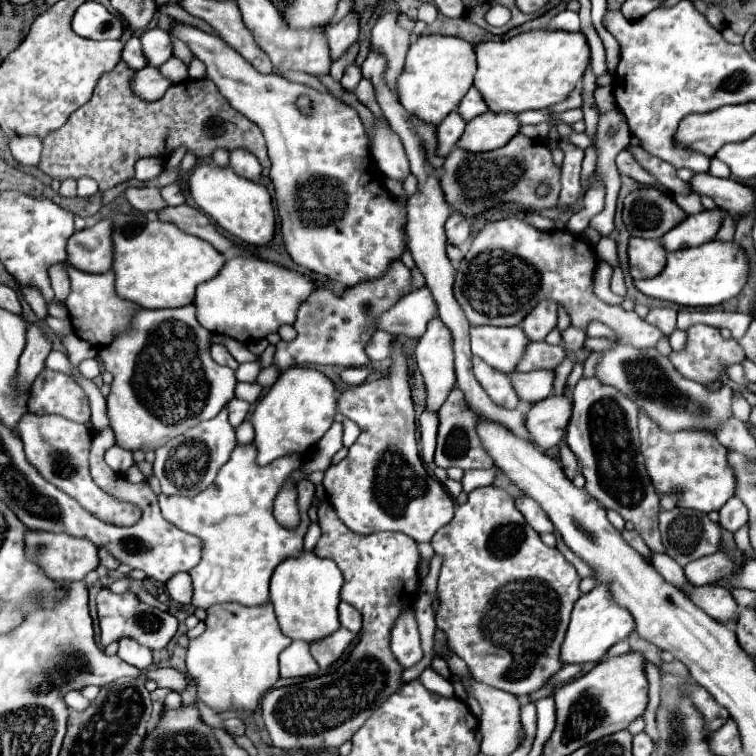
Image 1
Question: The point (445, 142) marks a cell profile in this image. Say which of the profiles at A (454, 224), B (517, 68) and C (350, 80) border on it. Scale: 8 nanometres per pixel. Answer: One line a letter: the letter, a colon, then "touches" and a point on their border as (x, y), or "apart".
A: apart
B: apart
C: apart

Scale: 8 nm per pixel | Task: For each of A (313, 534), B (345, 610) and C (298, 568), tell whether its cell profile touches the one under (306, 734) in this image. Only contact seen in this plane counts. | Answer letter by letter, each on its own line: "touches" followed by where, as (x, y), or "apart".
A: touches (319, 537)
B: touches (358, 611)
C: touches (339, 570)

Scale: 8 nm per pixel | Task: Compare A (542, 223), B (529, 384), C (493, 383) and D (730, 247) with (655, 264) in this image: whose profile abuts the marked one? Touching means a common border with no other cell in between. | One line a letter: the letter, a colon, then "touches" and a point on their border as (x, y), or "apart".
A: apart
B: apart
C: apart
D: touches (656, 274)

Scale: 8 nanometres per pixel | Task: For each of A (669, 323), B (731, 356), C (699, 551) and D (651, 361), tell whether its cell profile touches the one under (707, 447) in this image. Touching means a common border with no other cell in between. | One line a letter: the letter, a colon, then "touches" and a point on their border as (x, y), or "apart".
A: apart
B: apart
C: touches (692, 509)
D: touches (677, 431)

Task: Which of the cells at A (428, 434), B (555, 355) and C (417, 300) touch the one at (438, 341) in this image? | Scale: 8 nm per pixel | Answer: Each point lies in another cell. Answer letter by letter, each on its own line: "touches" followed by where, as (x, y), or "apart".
A: touches (430, 410)
B: apart
C: touches (426, 326)

